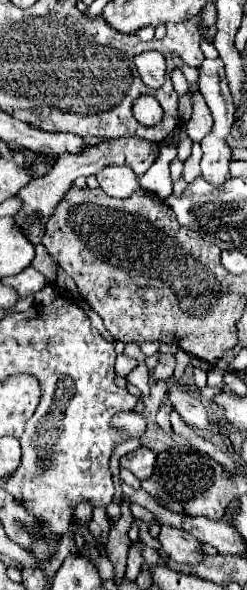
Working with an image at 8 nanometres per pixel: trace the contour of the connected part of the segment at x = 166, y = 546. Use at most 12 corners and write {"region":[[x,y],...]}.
{"region":[[161,526],[159,542],[175,562],[197,564],[201,542],[173,526]]}

